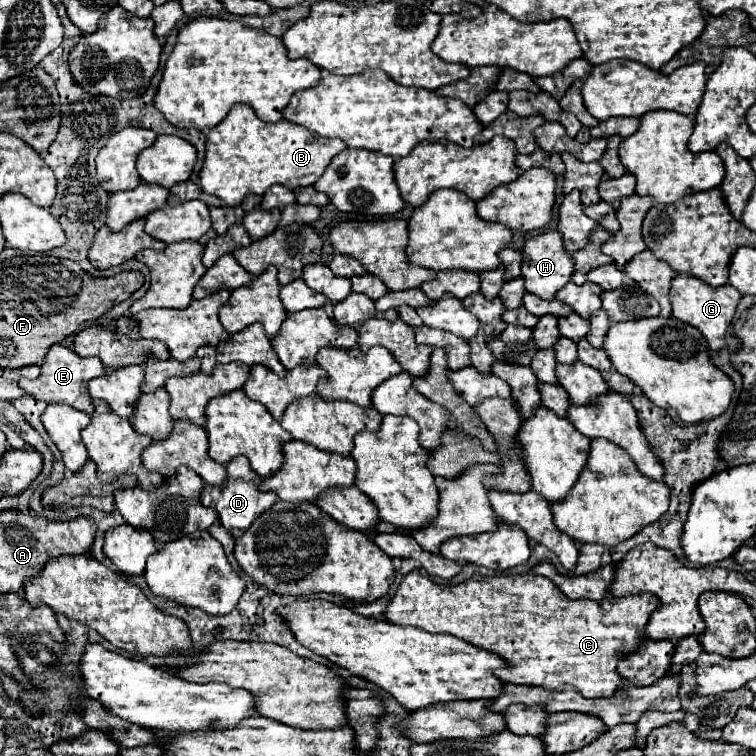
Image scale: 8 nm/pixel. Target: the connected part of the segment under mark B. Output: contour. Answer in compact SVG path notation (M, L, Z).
M238 104L208 134L206 160L200 170L200 186L206 194L214 194L214 196L222 198L228 206L240 206L240 202L244 200L246 194L264 194L274 184L282 184L290 190L300 188L300 186L312 186L324 174L330 160L336 154L340 154L344 148L346 148L346 144L338 138L322 138L290 120L280 120L276 124L264 122L256 116L256 112L250 106Z

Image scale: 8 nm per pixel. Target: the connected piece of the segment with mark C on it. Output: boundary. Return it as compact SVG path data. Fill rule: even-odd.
M412 570L404 576L400 588L394 594L386 608L388 622L402 626L416 626L430 634L452 634L478 648L496 652L508 662L508 668L498 672L498 678L512 684L542 686L546 690L562 690L564 686L574 686L584 698L614 696L618 688L626 682L616 670L618 662L628 654L638 652L640 644L646 642L644 628L650 614L660 608L660 600L654 594L634 594L634 596L606 596L606 600L570 600L562 596L556 584L538 574L524 576L492 576L482 578L474 574L470 580L456 586L440 586L430 578L422 576L418 570Z

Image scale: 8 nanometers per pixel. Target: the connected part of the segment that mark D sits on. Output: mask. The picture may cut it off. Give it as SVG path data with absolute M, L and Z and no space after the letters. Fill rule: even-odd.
M238 456L234 458L234 462L226 464L226 472L228 472L228 484L224 484L222 488L210 488L206 486L202 492L202 504L206 508L214 508L220 516L220 522L226 530L248 530L252 526L252 522L264 514L266 510L270 510L270 506L276 502L276 496L270 492L262 492L258 486L262 482L262 478L258 474L252 472L250 462L246 456Z

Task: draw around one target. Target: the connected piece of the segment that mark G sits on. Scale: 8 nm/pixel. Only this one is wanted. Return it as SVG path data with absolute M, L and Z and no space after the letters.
M678 274L672 280L672 288L670 288L672 316L698 328L706 336L710 350L726 348L726 330L732 324L732 318L734 318L734 312L736 312L740 298L742 298L742 294L730 284L712 288L712 286L704 284L702 280L694 278L694 276L686 276L686 274Z

